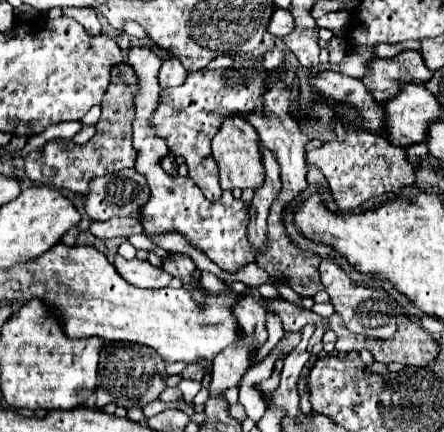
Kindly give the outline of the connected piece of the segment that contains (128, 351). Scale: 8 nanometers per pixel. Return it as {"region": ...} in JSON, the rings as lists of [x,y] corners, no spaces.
{"region":[[[108,342],[100,352],[98,366],[98,388],[96,388],[96,408],[104,408],[110,402],[118,406],[132,408],[144,406],[160,396],[166,388],[166,364],[164,360],[146,346],[130,342]]]}

